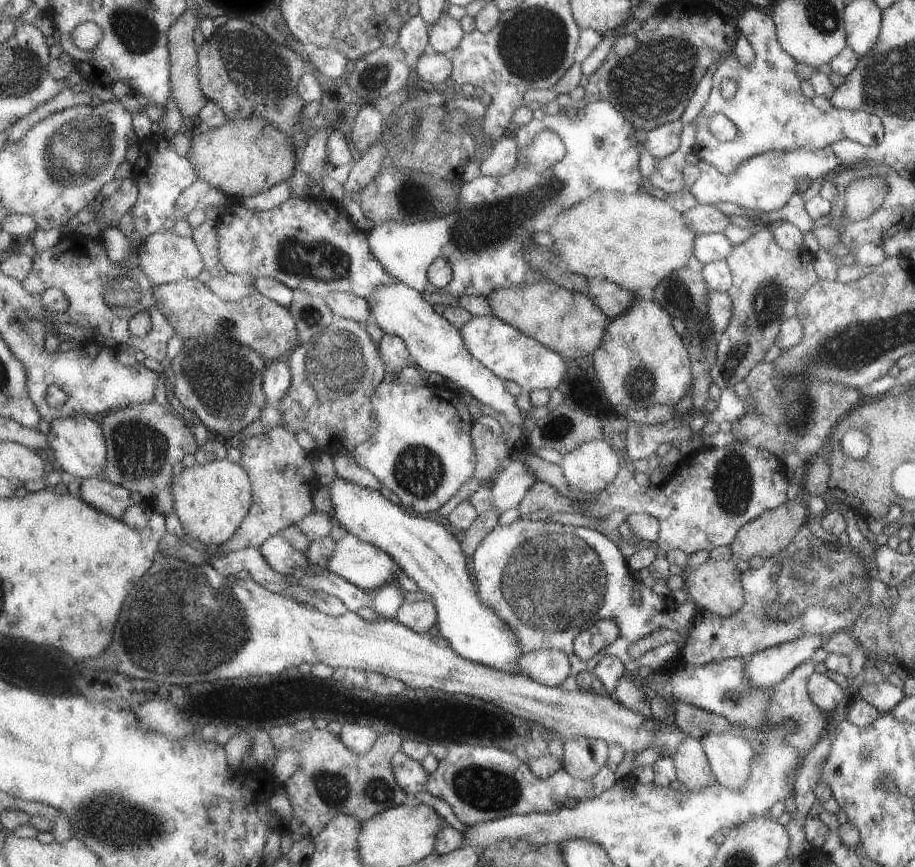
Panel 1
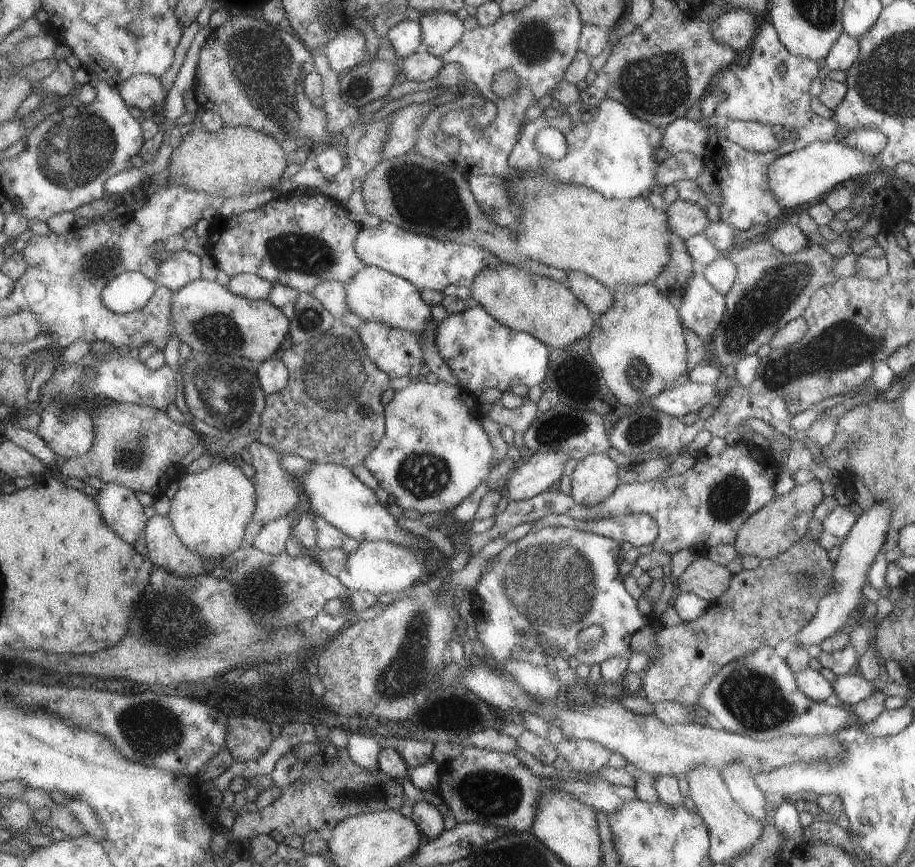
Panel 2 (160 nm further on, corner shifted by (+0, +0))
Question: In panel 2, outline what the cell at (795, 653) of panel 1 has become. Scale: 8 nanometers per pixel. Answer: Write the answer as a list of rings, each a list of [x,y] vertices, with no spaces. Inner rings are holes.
[[[874,502],[870,508],[859,512],[855,522],[841,540],[839,554],[830,570],[829,590],[826,590],[821,600],[817,602],[817,610],[815,610],[813,618],[805,626],[802,626],[801,630],[793,637],[805,648],[811,644],[818,644],[837,629],[843,629],[848,614],[861,598],[860,589],[866,580],[869,566],[885,542],[889,532],[889,517],[890,508],[885,503]]]

